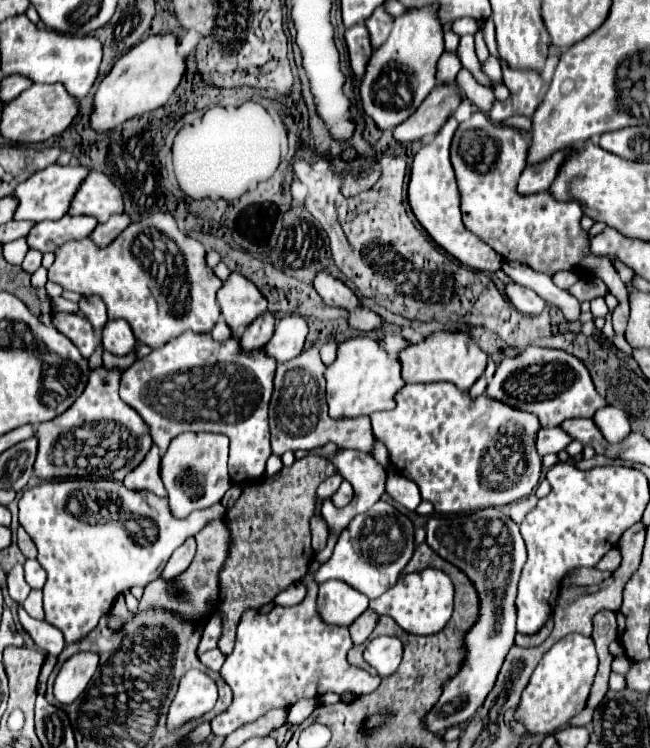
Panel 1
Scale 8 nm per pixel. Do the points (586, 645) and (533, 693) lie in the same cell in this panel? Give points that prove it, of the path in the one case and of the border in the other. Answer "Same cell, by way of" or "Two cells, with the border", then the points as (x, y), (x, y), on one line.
Same cell, by way of (543, 688)

